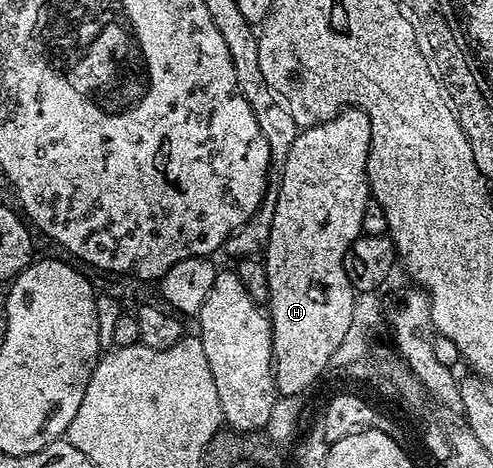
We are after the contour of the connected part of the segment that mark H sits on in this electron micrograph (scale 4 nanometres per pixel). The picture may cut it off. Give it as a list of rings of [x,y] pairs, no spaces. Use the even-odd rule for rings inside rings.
[[[347,108],[340,111],[332,120],[324,124],[316,124],[299,129],[296,140],[292,140],[292,149],[288,152],[288,160],[280,167],[282,179],[276,183],[278,199],[276,200],[276,212],[272,220],[272,232],[264,251],[264,263],[267,270],[268,292],[268,317],[270,327],[274,333],[274,383],[278,386],[279,395],[305,395],[305,390],[332,366],[337,349],[344,342],[348,330],[354,325],[353,302],[356,295],[355,288],[349,280],[346,271],[346,254],[350,246],[359,235],[362,234],[362,221],[364,220],[364,208],[372,200],[370,181],[368,180],[368,156],[370,155],[370,118],[363,110]]]

